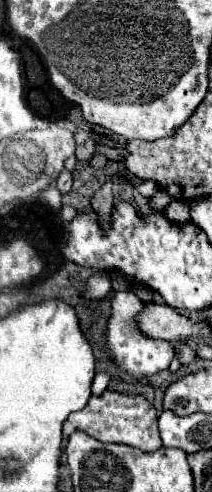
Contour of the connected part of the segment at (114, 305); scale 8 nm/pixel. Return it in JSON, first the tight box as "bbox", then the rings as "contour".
{"bbox":[105,291,175,377],"contour":[[[123,291],[117,293],[111,301],[111,315],[109,315],[109,323],[105,327],[105,351],[111,357],[113,363],[119,363],[119,367],[123,371],[127,371],[133,377],[151,377],[159,371],[169,369],[169,363],[175,355],[175,349],[171,343],[167,341],[159,341],[159,339],[151,339],[147,335],[143,335],[139,331],[139,323],[137,323],[137,315],[141,315],[143,307],[147,303],[143,303],[141,299],[137,299],[137,295],[133,291]]]}

